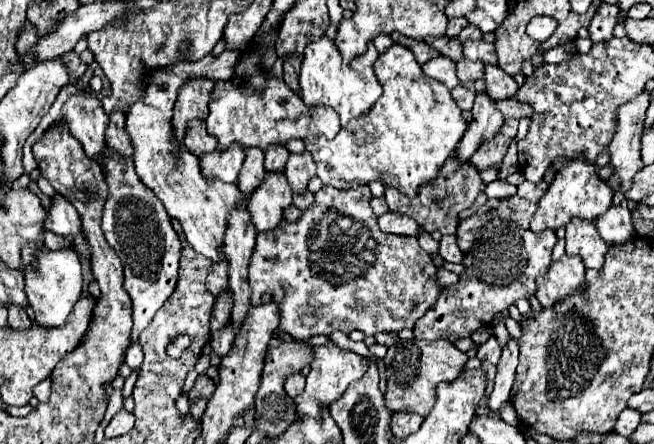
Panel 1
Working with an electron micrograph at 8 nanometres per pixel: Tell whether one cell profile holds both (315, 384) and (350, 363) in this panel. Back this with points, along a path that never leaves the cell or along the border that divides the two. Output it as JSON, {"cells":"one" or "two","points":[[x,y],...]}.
{"cells":"one","points":[[332,371]]}

